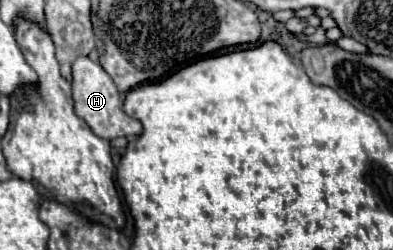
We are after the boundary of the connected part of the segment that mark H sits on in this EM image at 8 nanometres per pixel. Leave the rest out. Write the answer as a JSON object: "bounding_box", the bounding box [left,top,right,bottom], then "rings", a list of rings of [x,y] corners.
{"bounding_box":[72,57,142,139],"rings":[[[78,57],[74,61],[74,65],[72,65],[72,93],[74,93],[76,115],[82,117],[98,137],[116,139],[116,137],[132,137],[132,135],[142,133],[142,123],[124,113],[122,95],[116,89],[112,77],[102,69],[100,63],[90,61],[88,57]]]}

